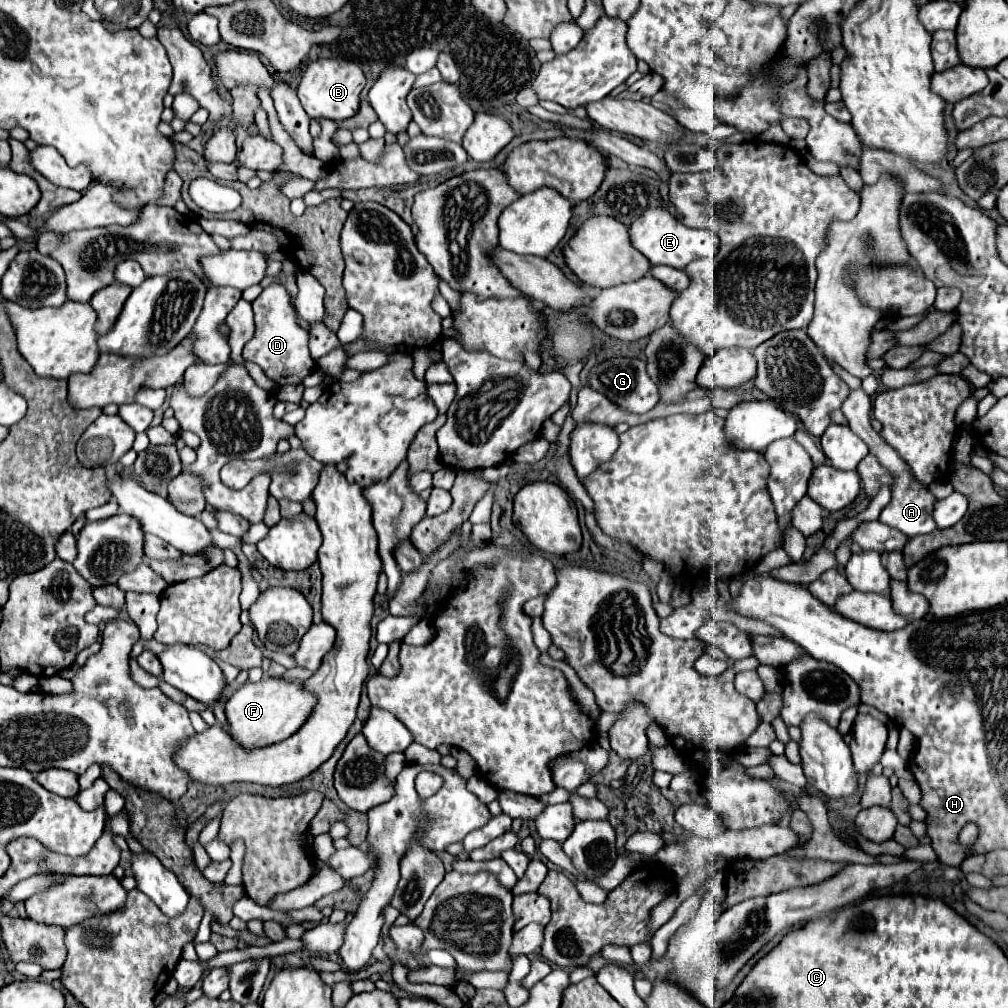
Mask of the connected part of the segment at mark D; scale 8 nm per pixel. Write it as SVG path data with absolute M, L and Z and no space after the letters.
M274 281L252 301L252 309L254 309L256 331L246 345L244 359L262 367L266 377L276 381L280 387L300 385L304 377L312 373L316 363L312 361L308 351L308 339L310 339L308 329L300 327L298 323L298 315L292 305L292 295L280 281Z

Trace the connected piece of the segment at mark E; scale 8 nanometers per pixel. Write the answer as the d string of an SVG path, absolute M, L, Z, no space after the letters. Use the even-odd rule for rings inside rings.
M652 207L644 211L644 215L640 215L630 225L630 241L652 265L670 265L676 269L684 269L694 259L716 255L720 245L718 237L712 231L690 229L664 207Z

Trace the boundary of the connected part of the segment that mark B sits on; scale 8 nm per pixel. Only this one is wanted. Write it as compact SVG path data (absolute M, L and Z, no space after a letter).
M320 59L308 65L296 93L304 111L312 119L324 117L332 121L344 121L358 113L360 91L364 89L364 85L366 85L366 77L360 71L360 67L356 67L356 63L344 63L342 59Z

